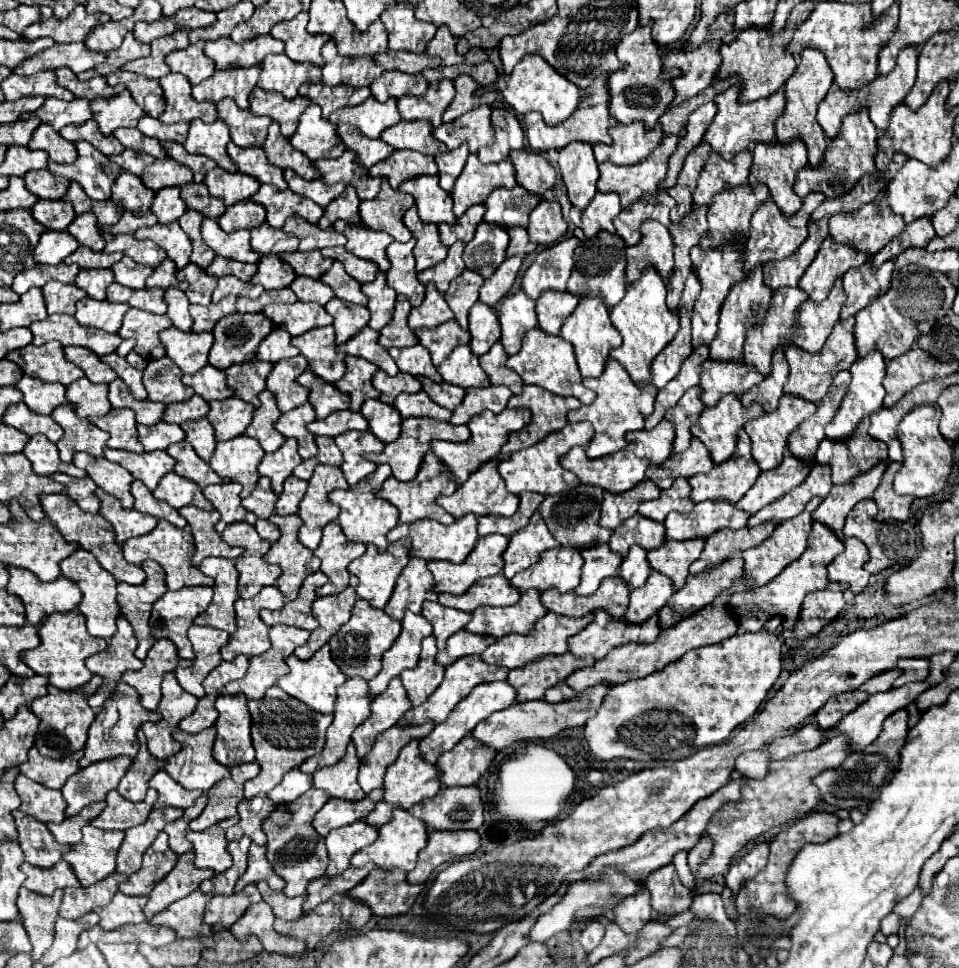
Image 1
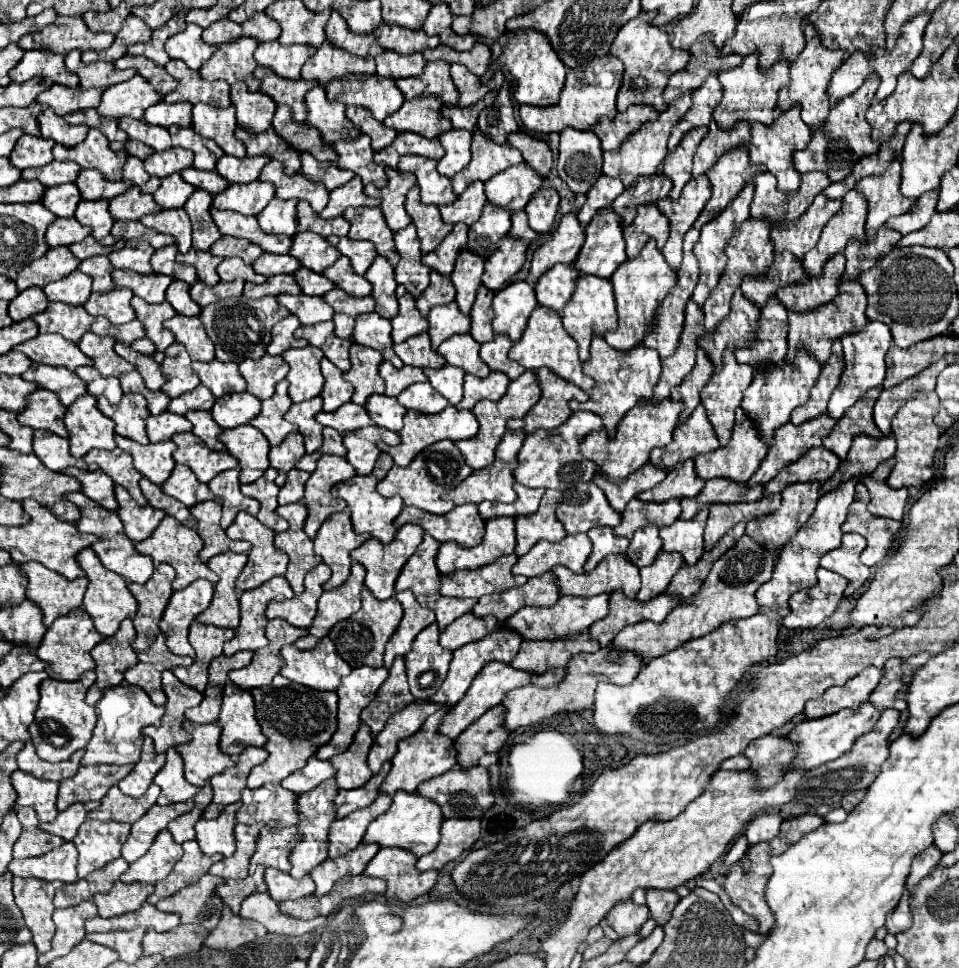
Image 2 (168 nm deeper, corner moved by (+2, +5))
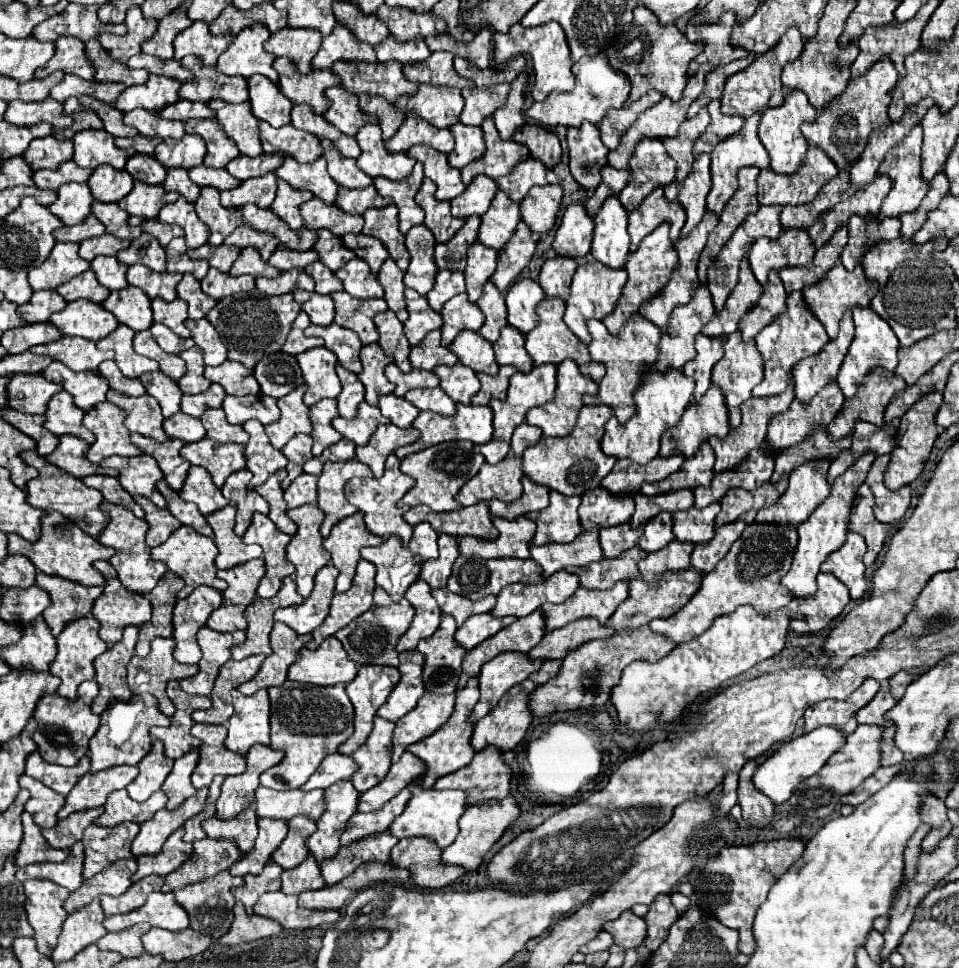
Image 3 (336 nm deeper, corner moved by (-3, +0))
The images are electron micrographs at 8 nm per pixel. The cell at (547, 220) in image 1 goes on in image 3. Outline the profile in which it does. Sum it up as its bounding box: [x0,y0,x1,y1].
[521,185,561,233]

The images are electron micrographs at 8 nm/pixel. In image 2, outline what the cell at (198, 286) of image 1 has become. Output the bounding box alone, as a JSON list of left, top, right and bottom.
[194,252,222,286]

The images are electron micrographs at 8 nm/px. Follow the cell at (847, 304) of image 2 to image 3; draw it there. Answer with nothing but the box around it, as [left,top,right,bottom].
[803,261,877,339]

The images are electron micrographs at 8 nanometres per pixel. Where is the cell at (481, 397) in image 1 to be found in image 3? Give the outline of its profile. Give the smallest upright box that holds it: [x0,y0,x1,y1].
[471,365,517,405]

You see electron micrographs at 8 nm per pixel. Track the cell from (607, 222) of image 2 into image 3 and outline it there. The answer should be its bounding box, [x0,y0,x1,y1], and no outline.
[593,197,631,269]

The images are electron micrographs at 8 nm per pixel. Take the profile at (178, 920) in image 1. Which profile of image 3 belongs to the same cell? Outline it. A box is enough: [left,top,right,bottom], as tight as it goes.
[175,871,241,939]

